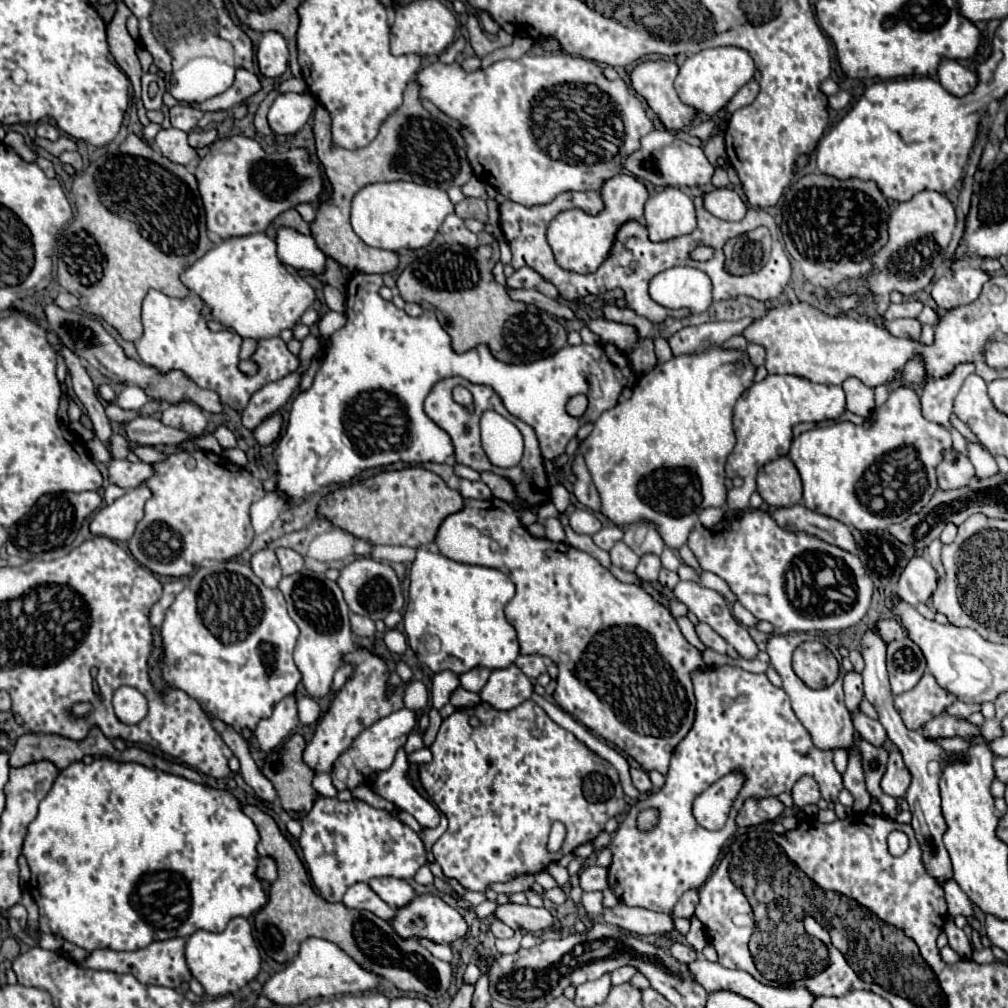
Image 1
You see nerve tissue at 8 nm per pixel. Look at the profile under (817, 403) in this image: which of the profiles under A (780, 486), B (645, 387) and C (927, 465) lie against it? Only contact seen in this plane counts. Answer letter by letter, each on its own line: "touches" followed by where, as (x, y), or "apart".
A: touches (767, 462)
B: touches (733, 425)
C: touches (789, 446)

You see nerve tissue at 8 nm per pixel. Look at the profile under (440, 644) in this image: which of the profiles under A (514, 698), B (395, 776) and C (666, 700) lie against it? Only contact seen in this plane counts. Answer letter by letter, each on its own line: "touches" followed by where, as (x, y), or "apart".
A: touches (502, 667)
B: apart
C: touches (505, 575)

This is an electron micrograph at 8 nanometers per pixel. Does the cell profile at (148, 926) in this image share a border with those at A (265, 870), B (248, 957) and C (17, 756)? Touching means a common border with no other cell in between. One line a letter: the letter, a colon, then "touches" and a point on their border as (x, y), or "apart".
A: touches (256, 871)
B: touches (218, 931)
C: touches (67, 766)

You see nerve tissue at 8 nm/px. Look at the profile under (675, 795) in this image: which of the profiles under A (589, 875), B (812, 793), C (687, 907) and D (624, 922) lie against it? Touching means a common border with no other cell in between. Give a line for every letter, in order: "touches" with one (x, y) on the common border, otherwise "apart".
A: touches (607, 877)
B: touches (815, 781)
C: touches (680, 897)
D: touches (644, 907)

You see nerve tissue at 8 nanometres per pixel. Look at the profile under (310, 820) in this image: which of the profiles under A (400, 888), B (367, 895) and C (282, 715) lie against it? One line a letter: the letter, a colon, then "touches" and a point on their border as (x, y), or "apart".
A: touches (389, 876)
B: touches (352, 885)
C: apart

